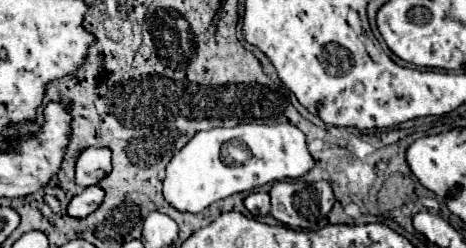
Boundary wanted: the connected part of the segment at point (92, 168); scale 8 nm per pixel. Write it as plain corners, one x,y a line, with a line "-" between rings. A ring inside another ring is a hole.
106,147
100,149
86,149
78,157
76,163
76,185
80,187
90,187
98,185
108,173
112,171
112,161
110,161
110,151

